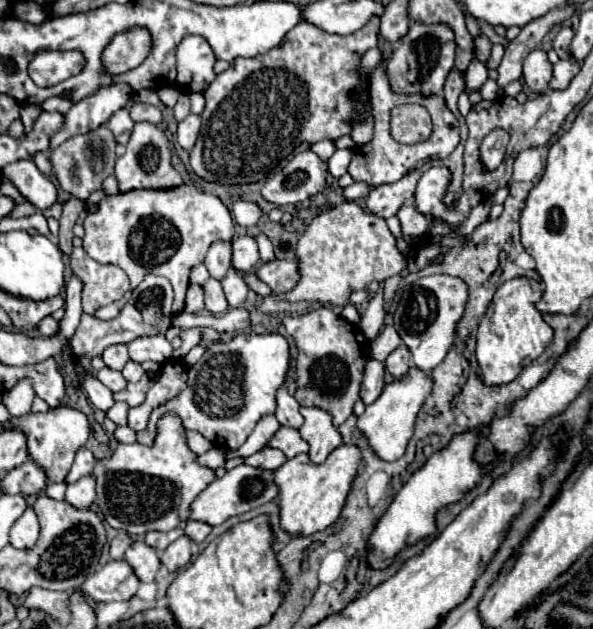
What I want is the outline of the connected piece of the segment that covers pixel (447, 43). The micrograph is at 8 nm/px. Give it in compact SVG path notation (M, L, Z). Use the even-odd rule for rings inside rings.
M410 24L408 34L398 42L398 46L390 52L386 62L386 72L390 78L390 88L396 94L438 94L442 96L442 88L448 72L454 68L454 32L446 24Z

